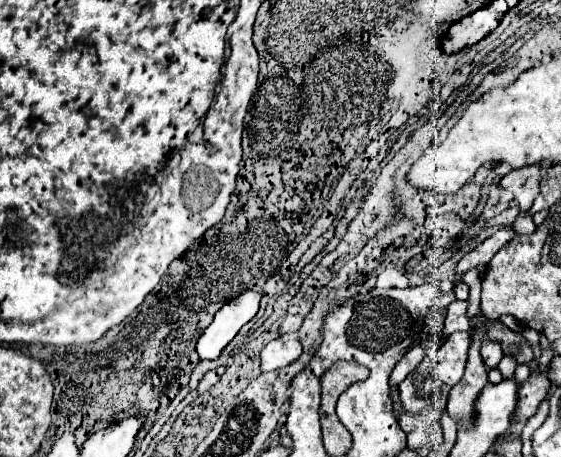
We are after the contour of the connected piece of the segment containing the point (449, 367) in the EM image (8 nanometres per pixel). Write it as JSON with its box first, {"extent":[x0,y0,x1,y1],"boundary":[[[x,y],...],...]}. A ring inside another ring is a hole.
{"extent":[437,333,471,387],"boundary":[[[453,333],[447,341],[439,347],[439,361],[437,361],[437,379],[449,387],[455,387],[467,363],[467,351],[471,345],[469,333]]]}

